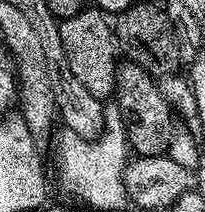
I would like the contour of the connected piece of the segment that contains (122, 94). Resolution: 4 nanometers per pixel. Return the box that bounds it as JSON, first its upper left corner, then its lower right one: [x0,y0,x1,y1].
[116,62,176,157]

